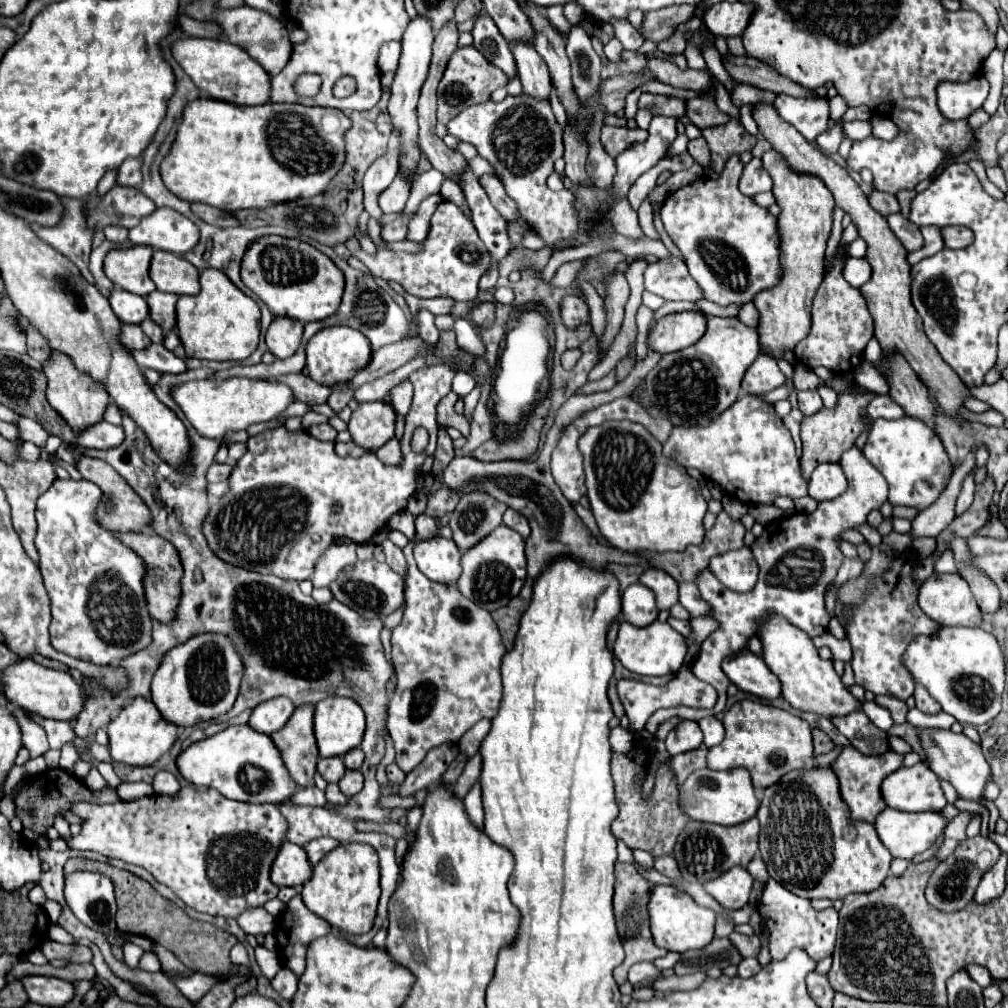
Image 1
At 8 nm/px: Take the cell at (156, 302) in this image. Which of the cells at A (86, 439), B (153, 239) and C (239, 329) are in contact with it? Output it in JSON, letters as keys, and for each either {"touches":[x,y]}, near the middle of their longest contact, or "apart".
{"A":"apart","B":"apart","C":{"touches":[175,312]}}

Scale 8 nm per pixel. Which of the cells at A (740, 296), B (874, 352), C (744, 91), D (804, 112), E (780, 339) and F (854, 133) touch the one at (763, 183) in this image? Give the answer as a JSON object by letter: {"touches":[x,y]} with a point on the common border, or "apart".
{"A":{"touches":[737,184]},"B":"apart","C":"apart","D":"apart","E":{"touches":[768,173]},"F":"apart"}

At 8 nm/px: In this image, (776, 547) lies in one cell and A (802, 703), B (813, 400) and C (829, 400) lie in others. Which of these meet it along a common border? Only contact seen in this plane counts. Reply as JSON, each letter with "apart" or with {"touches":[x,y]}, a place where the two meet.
{"A":{"touches":[786,621]},"B":"apart","C":"apart"}

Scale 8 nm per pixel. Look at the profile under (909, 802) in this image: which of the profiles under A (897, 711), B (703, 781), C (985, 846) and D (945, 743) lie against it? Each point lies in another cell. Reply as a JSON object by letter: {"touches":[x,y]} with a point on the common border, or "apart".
{"A":"apart","B":"apart","C":"apart","D":{"touches":[934,773]}}

